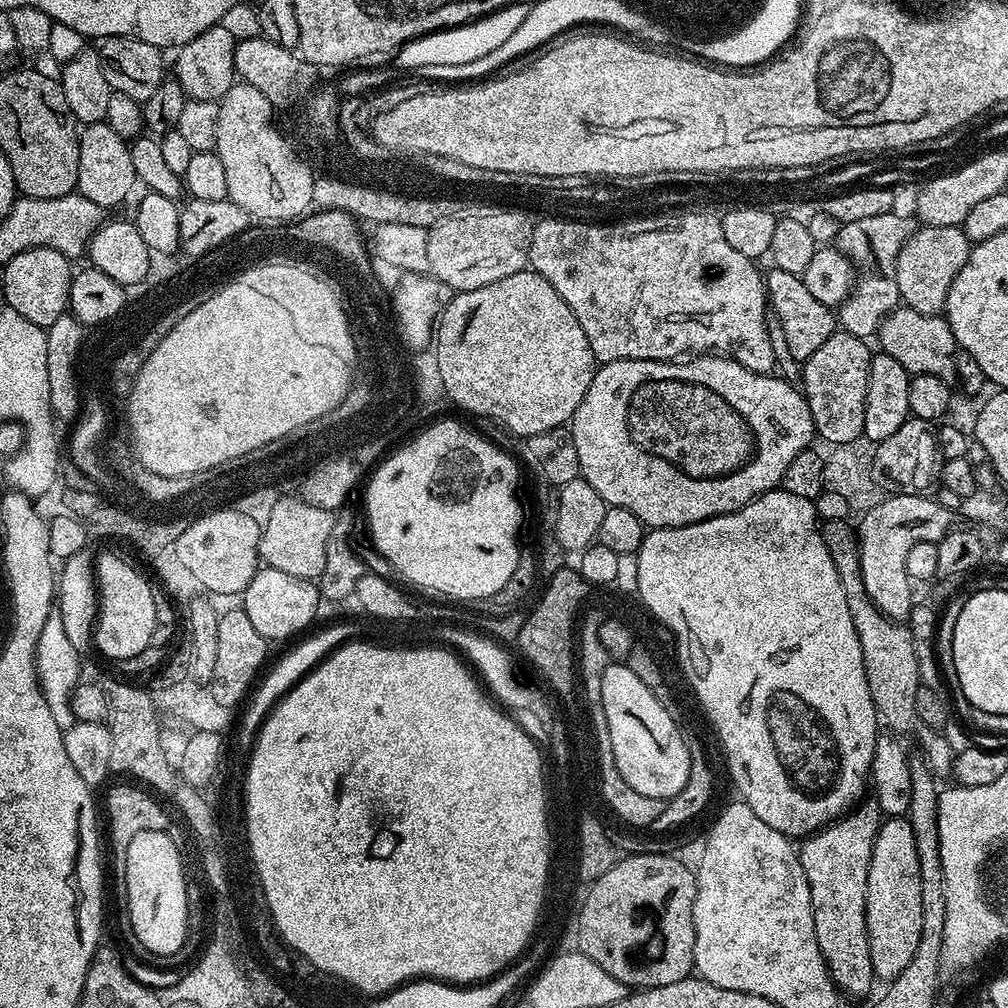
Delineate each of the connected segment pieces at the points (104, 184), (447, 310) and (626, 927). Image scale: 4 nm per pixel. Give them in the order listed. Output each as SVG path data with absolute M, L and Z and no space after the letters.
M101 122L96 124L85 124L79 129L80 133L80 145L78 146L78 182L76 183L79 195L90 198L90 202L94 202L100 208L105 210L111 210L111 208L116 208L128 195L132 192L132 187L137 187L138 181L136 175L134 174L134 158L130 158L130 144L127 139L120 137L114 129L107 122Z
M531 270L510 274L506 278L498 278L498 282L490 282L490 286L482 286L478 290L456 292L439 314L438 323L434 329L434 345L438 352L439 372L442 374L445 386L445 397L448 400L452 399L462 411L469 412L472 416L485 416L486 419L509 428L517 438L565 427L578 410L582 398L586 398L586 390L590 390L590 382L598 367L594 350L590 350L590 342L586 342L586 334L582 334L582 326L578 326L578 318L574 318L574 310L570 310L570 306L562 302L558 290L554 290L554 286L550 286L550 282L542 278L542 274Z
M641 852L625 857L617 865L602 874L600 878L589 886L590 899L584 909L584 917L580 925L581 944L588 953L598 962L599 968L606 970L606 974L614 974L618 982L622 982L630 990L641 988L657 988L670 986L670 982L682 982L689 979L694 972L694 898L696 897L696 873L691 867L687 868L680 860L675 860L675 855L661 854L658 852Z

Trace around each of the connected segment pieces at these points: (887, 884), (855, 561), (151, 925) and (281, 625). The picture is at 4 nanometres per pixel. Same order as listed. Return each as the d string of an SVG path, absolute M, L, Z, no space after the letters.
M902 816L881 819L880 829L874 838L870 874L866 882L866 930L870 942L870 958L877 977L887 982L906 970L910 958L914 958L914 950L918 950L918 938L922 934L922 878L918 870L918 845L914 843L914 830L908 819Z
M844 520L823 521L822 531L826 550L830 550L830 558L834 558L834 566L838 570L838 578L842 582L842 590L846 590L846 606L850 606L850 618L854 618L854 630L858 630L858 642L862 646L862 658L866 670L866 682L870 690L870 698L876 707L877 717L896 736L906 738L913 736L918 747L924 751L922 760L936 778L951 777L956 763L956 752L952 744L937 729L926 726L922 718L918 718L916 699L921 688L920 671L918 670L918 654L914 646L912 631L907 623L883 616L874 606L874 602L866 594L866 586L860 573L860 541L855 527L852 528Z
M142 830L142 834L134 834L134 838L130 838L130 846L123 849L122 856L124 856L124 888L128 891L126 911L138 942L142 942L146 950L154 950L154 954L174 954L182 947L187 934L187 882L174 842L164 832Z
M267 566L257 567L254 578L250 578L242 593L242 607L246 618L262 634L265 640L288 640L291 636L299 637L304 627L316 616L322 605L319 587L306 578L294 578L283 570L274 570Z

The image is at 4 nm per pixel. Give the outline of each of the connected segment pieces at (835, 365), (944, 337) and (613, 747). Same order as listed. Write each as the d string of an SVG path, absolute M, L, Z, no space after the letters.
M837 330L833 332L830 338L826 338L826 342L822 342L822 346L818 346L818 350L814 350L814 354L810 354L810 358L803 361L802 364L802 391L806 402L810 406L810 414L812 415L812 426L815 435L820 440L826 442L854 442L860 436L864 434L864 423L866 422L866 386L868 385L868 379L870 378L870 362L872 361L874 352L873 349L868 349L870 346L868 340L859 340L854 334L845 332L843 330Z
M907 306L897 308L880 323L878 333L879 351L890 354L890 358L902 362L912 376L934 374L934 378L952 382L957 379L956 353L958 345L943 315L918 314L918 310Z
M624 662L606 665L598 699L604 707L602 724L606 729L606 744L618 766L618 774L634 786L637 796L669 801L679 794L690 774L690 744L684 740L681 727L667 721L661 703L642 682L635 667L627 668Z

